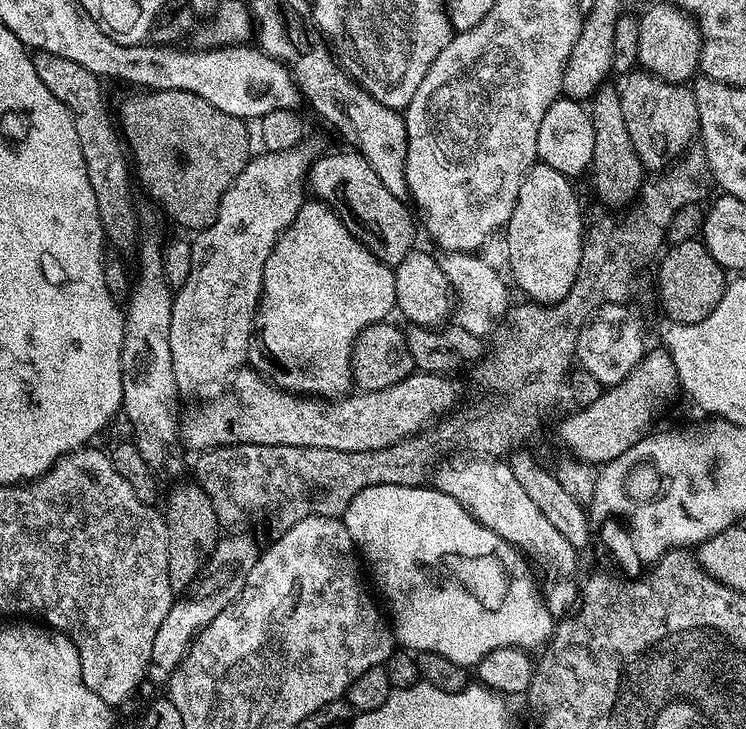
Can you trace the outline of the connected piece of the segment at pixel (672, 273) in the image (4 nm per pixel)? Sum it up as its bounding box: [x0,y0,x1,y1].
[656,239,726,324]

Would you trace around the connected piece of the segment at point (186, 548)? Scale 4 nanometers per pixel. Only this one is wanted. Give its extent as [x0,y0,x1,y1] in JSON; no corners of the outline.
[166,482,218,594]

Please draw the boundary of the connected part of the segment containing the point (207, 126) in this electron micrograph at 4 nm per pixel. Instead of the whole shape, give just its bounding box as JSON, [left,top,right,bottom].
[118,90,248,230]

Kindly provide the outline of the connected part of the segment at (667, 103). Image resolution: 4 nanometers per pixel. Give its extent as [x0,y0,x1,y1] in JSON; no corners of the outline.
[618,70,698,170]

